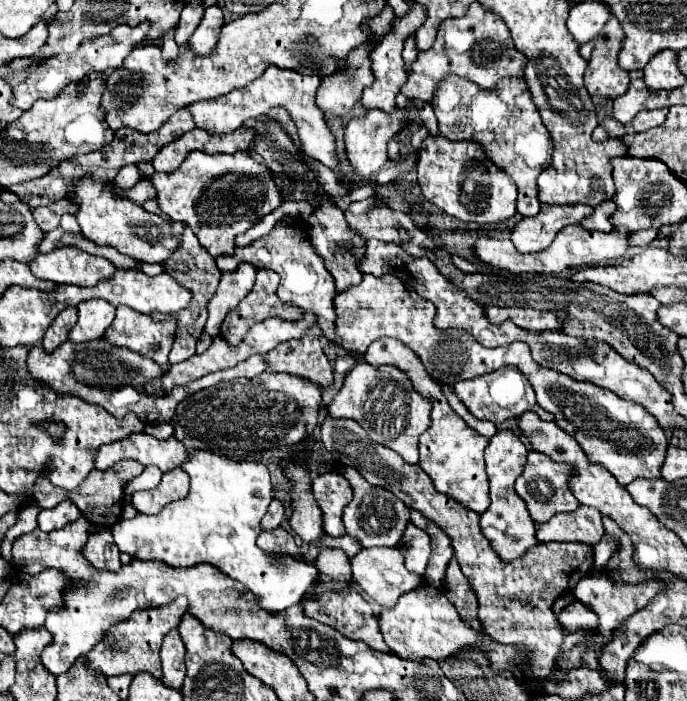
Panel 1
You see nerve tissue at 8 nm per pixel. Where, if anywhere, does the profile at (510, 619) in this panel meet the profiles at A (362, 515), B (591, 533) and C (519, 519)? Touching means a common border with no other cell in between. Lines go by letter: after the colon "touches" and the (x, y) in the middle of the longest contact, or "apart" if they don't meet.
A: touches (376, 484)
B: touches (567, 543)
C: touches (495, 548)

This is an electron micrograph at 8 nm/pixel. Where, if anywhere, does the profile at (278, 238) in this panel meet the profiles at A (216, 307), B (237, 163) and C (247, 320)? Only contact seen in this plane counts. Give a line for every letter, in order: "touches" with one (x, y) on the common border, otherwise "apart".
A: touches (239, 264)
B: touches (227, 253)
C: touches (277, 288)

